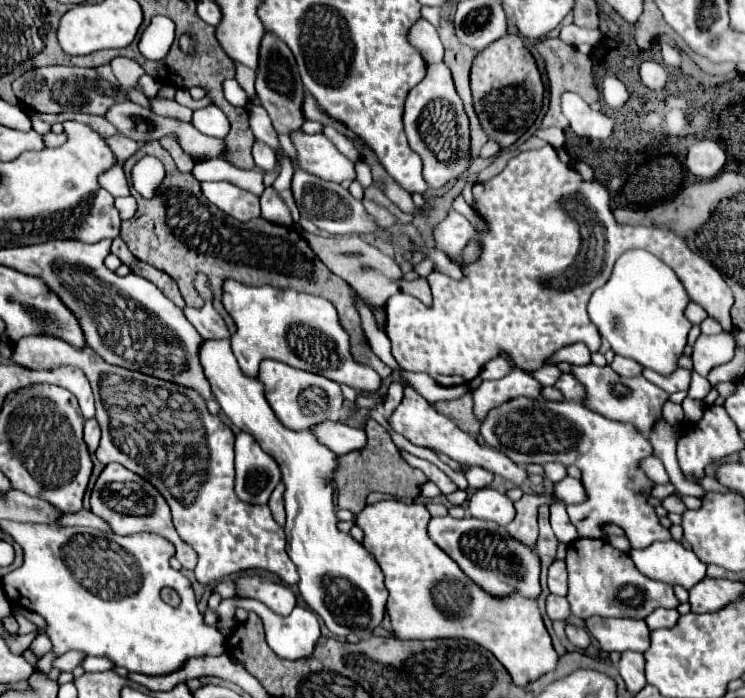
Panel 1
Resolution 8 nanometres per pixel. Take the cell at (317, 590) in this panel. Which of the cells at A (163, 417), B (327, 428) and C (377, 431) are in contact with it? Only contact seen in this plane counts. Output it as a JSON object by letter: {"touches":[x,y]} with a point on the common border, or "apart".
{"A":{"touches":[289,556]},"B":{"touches":[322,444]},"C":{"touches":[335,470]}}

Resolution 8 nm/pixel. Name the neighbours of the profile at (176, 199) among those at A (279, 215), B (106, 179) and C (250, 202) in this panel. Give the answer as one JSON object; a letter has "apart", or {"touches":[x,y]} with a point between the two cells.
{"A":{"touches":[275,222]},"B":{"touches":[124,172]},"C":{"touches":[222,210]}}

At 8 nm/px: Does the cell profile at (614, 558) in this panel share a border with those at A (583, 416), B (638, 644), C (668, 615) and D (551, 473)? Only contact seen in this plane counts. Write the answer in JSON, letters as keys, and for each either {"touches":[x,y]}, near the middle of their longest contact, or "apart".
{"A":{"touches":[591,537]},"B":{"touches":[614,617]},"C":{"touches":[657,608]},"D":"apart"}

